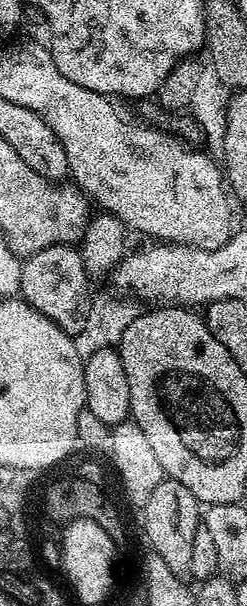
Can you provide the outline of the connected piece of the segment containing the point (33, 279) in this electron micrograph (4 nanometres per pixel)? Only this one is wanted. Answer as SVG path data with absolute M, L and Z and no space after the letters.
M71 244L46 246L46 250L38 250L21 263L19 295L31 308L38 310L38 314L50 318L50 322L73 338L79 337L88 319L94 316L88 287L90 281L86 268L82 266L79 247Z

